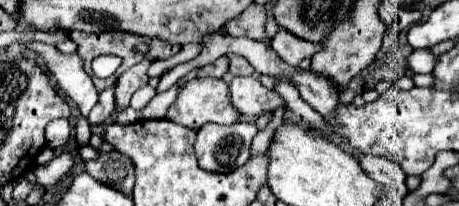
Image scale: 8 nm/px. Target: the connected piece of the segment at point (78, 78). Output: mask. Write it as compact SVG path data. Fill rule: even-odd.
M24 42L24 44L34 48L44 58L58 86L78 104L80 112L90 112L92 106L96 104L94 96L98 96L98 92L92 84L92 78L84 72L82 60L76 54L66 56L50 44L42 44L42 42ZM88 90L94 90L94 92L88 92Z

